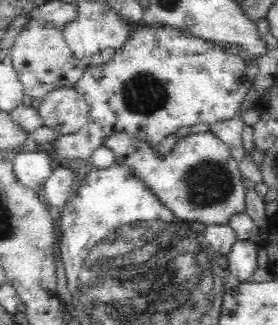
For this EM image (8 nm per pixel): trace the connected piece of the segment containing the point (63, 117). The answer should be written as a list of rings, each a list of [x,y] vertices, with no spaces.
[[[60,87],[42,99],[38,113],[44,126],[63,137],[78,132],[86,124],[89,108],[75,87]]]

